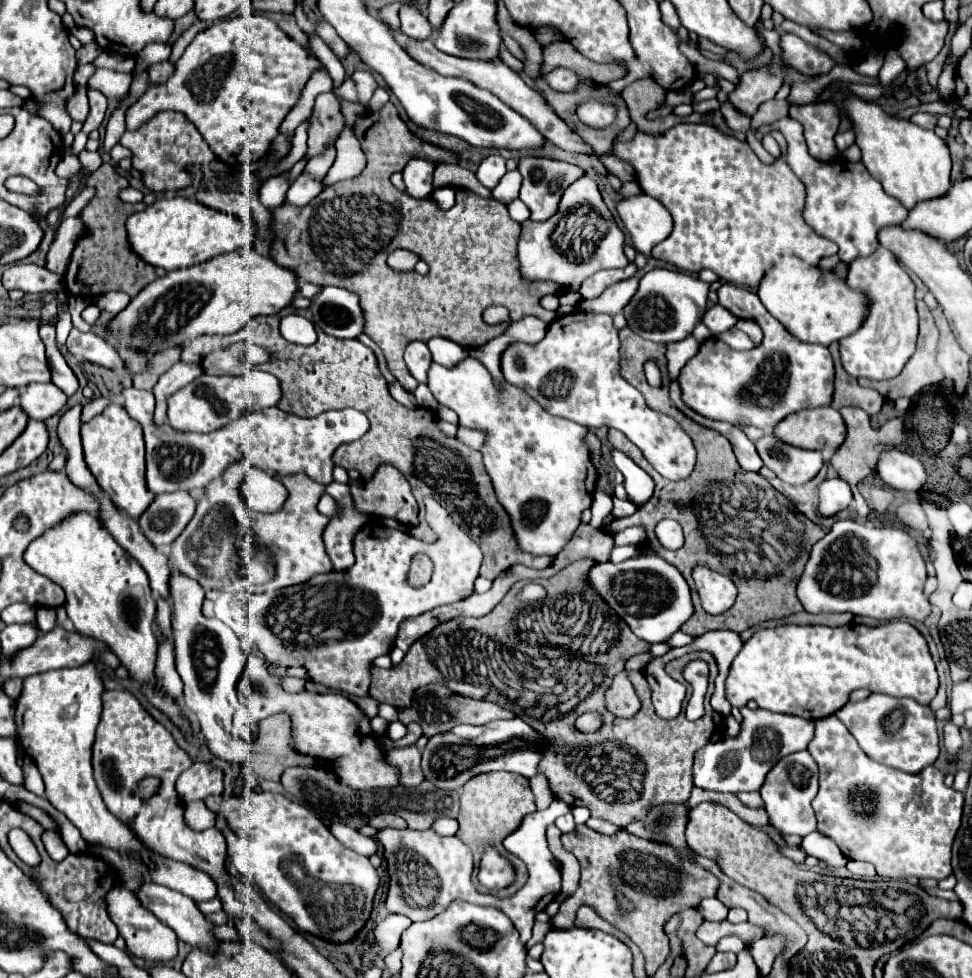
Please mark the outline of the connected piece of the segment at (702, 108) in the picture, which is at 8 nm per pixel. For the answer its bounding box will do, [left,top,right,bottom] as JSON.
[693,98,721,114]

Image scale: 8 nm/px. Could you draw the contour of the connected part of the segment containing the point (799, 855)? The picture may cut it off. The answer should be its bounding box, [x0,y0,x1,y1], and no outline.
[775,840,805,864]

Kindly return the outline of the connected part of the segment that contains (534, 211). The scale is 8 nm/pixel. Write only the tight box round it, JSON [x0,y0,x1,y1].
[519,158,583,220]

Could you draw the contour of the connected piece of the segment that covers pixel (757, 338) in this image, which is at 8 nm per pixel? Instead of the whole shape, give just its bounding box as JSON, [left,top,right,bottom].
[735,320,763,346]

